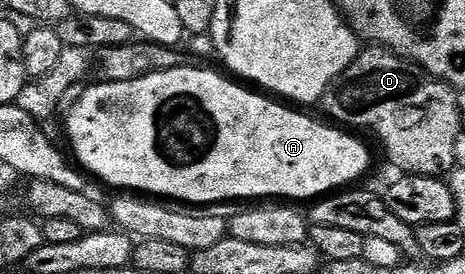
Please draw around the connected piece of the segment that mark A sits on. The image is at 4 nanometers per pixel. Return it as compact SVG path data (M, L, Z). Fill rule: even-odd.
M191 66L189 68L173 68L167 72L148 74L144 78L136 78L132 82L112 82L111 84L94 82L91 88L83 87L81 89L81 91L83 90L82 97L71 106L70 113L66 116L66 136L70 139L70 148L74 151L75 158L79 160L77 163L91 177L94 175L96 179L103 180L104 183L118 188L114 190L125 190L130 194L145 194L150 198L165 198L167 201L181 202L186 206L218 204L221 200L258 202L263 198L277 198L282 202L298 202L294 200L310 200L309 202L314 202L327 194L333 193L335 190L342 190L347 186L353 185L350 184L353 180L358 180L365 174L366 167L370 164L370 152L357 140L357 138L359 139L357 135L351 134L341 127L331 126L329 123L326 123L327 125L321 124L320 121L313 120L310 116L305 116L302 113L305 111L295 110L293 107L287 106L269 95L259 94L257 91L227 78L221 71L219 72L213 72L210 68Z

